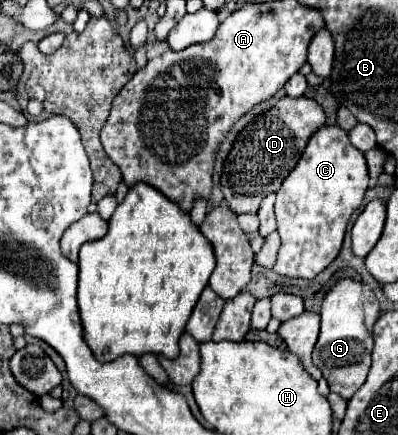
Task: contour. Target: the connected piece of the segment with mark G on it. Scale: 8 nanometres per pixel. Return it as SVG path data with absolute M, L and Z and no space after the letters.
M341 279L323 299L321 333L313 349L313 363L321 369L323 379L329 383L329 389L341 395L345 401L349 401L367 379L373 349L373 325L377 319L379 303L365 283Z

